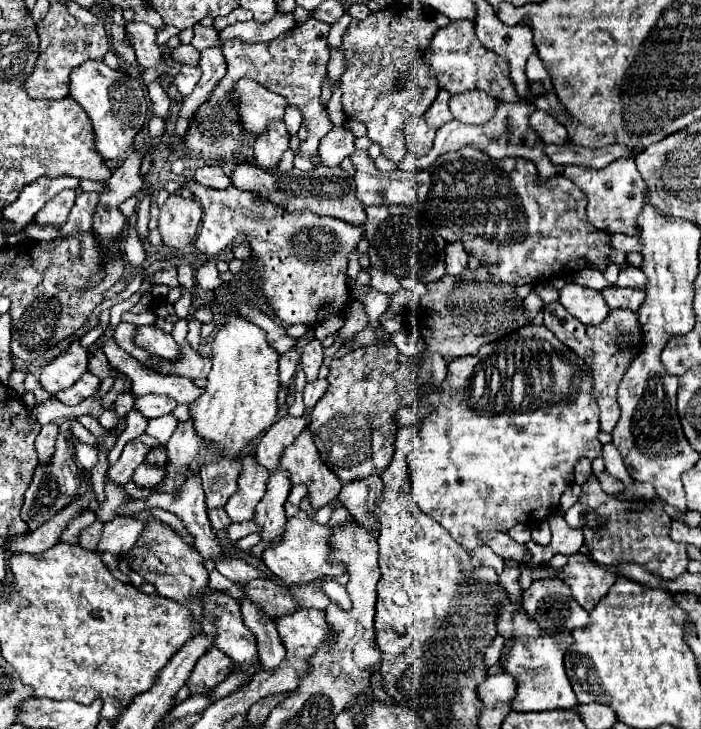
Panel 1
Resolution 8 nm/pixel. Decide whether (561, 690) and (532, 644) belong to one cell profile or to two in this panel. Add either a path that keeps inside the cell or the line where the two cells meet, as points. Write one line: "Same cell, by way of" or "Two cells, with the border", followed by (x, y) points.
Same cell, by way of (554, 665)

